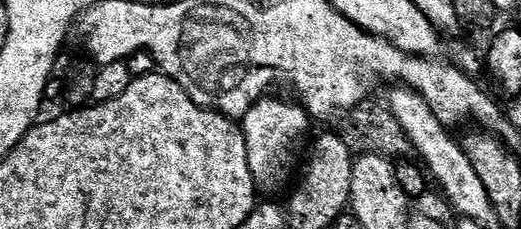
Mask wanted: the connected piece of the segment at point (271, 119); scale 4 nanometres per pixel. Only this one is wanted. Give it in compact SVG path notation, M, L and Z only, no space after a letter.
M264 97L245 113L241 120L245 145L247 146L247 160L249 173L253 173L256 188L271 191L274 187L283 187L292 182L296 174L295 162L298 161L298 151L308 146L307 130L313 126L306 110L302 106L294 107L283 99Z

